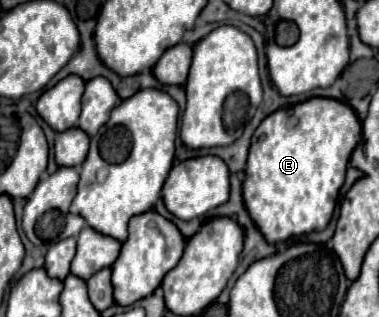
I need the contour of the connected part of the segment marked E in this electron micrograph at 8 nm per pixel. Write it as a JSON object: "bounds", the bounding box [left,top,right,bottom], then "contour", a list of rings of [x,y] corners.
{"bounds":[243,98,361,244],"contour":[[[329,98],[281,108],[259,124],[245,168],[243,200],[269,244],[327,228],[345,182],[349,156],[359,140],[361,122],[351,106]]]}

